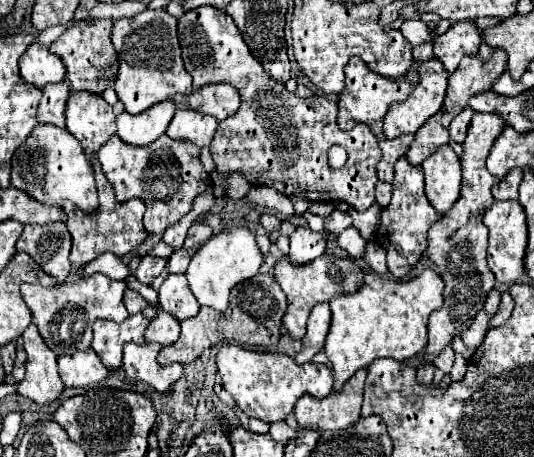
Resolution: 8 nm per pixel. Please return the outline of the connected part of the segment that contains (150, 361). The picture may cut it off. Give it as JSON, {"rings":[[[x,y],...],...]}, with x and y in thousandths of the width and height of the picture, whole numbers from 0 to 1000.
{"rings":[[[292,751],[232,755],[228,803],[232,803],[236,821],[285,842],[292,856],[311,856],[326,834],[333,834],[341,825],[341,799],[337,794],[322,794],[315,803],[296,799],[292,777],[300,764],[303,759]]]}

